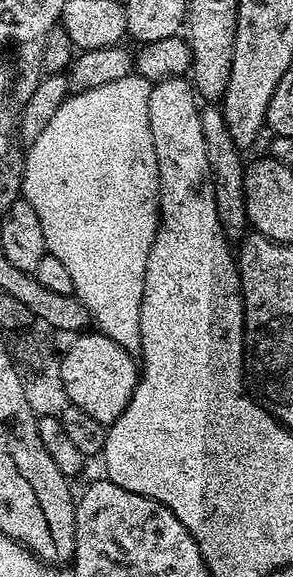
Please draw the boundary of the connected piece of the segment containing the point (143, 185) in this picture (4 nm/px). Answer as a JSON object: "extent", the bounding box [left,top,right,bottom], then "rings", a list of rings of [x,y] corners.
{"extent":[21,75,159,358],"rings":[[[132,75],[125,79],[117,79],[113,83],[105,83],[105,87],[93,87],[84,93],[71,93],[67,100],[61,103],[61,107],[57,107],[57,115],[49,119],[45,131],[41,131],[41,135],[37,135],[37,139],[30,142],[23,162],[21,190],[22,200],[29,202],[33,211],[37,211],[37,219],[41,219],[41,231],[45,235],[47,252],[61,259],[61,264],[69,270],[75,288],[74,296],[87,308],[87,313],[97,326],[98,332],[113,339],[117,347],[125,347],[127,354],[134,358],[138,358],[141,351],[141,295],[145,291],[145,267],[149,251],[153,247],[155,232],[159,229],[159,168],[153,147],[153,131],[149,127],[151,87],[152,82],[146,81],[144,77]]]}

